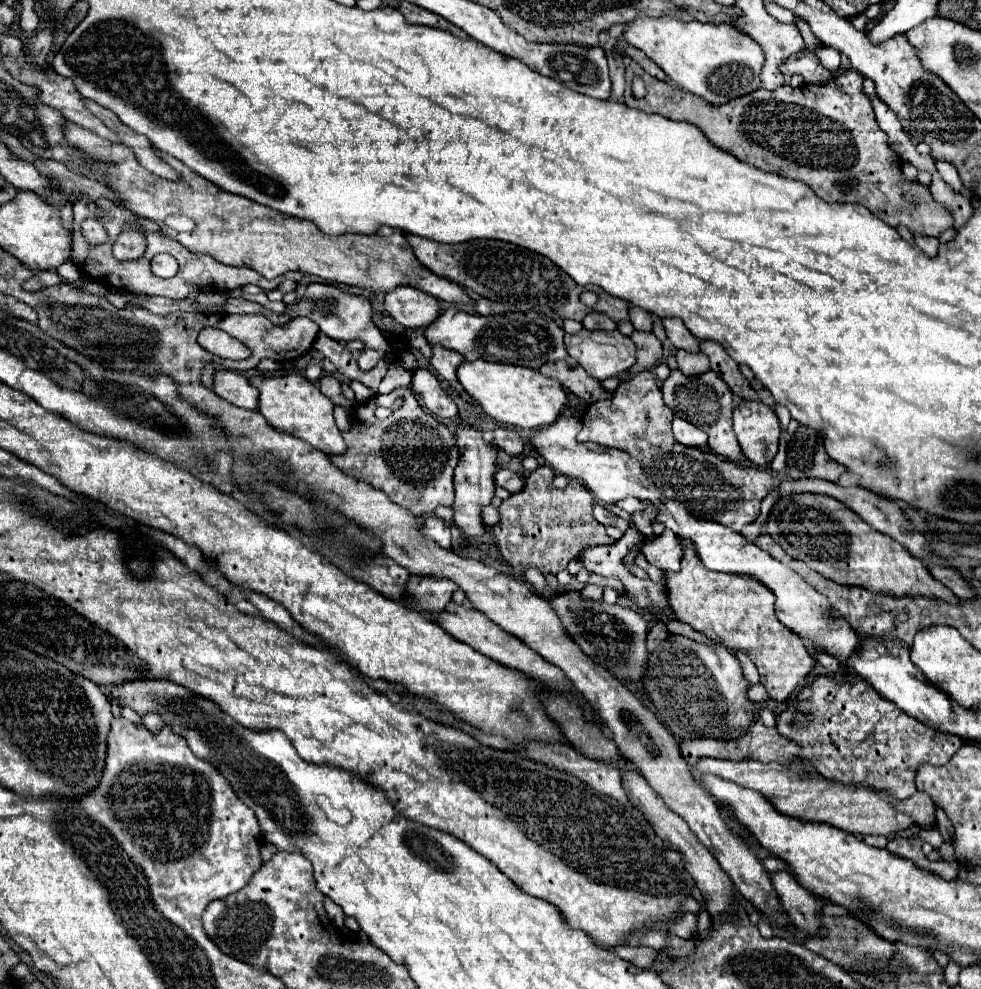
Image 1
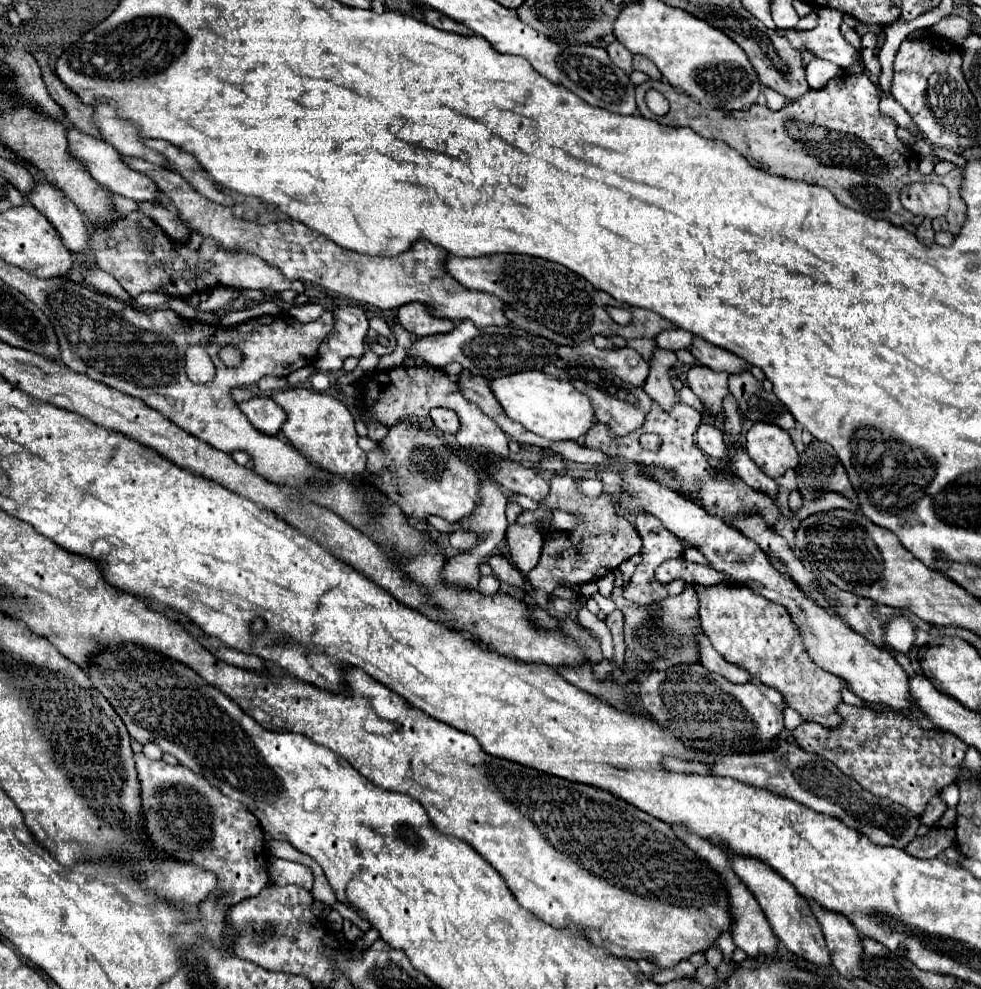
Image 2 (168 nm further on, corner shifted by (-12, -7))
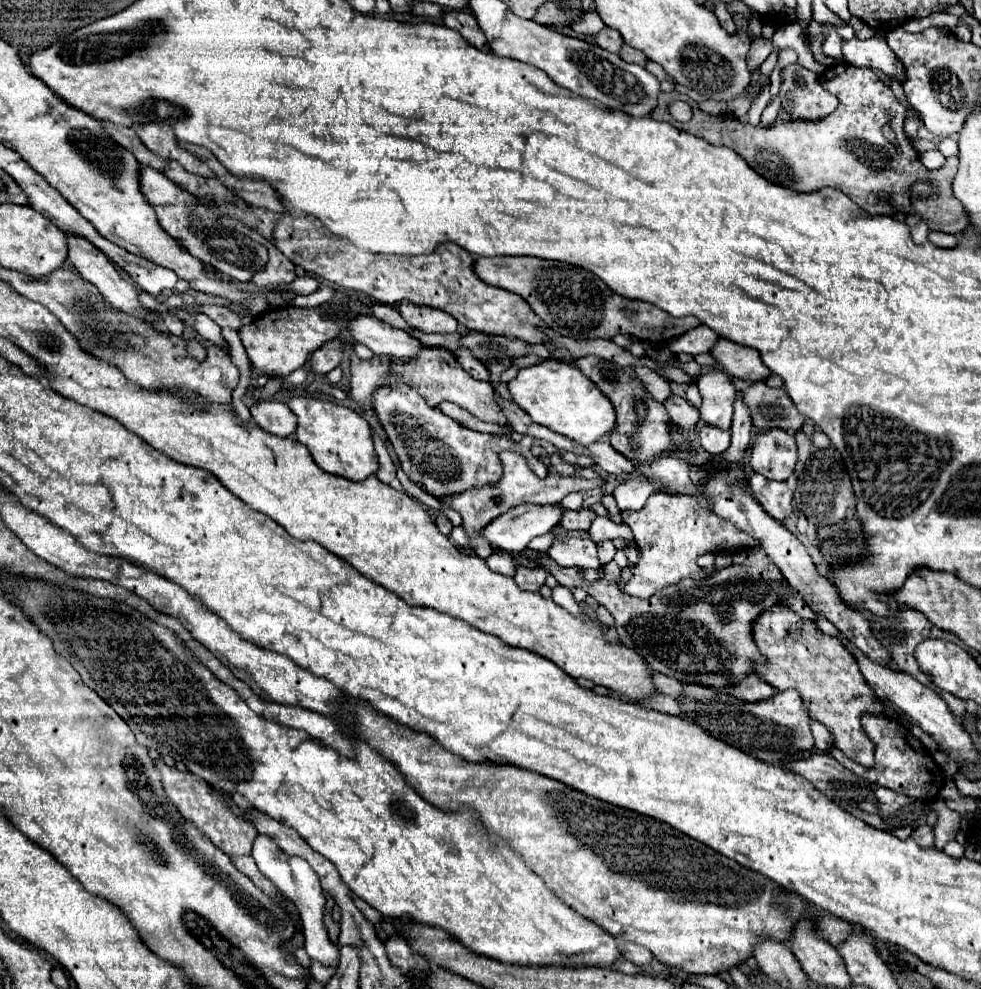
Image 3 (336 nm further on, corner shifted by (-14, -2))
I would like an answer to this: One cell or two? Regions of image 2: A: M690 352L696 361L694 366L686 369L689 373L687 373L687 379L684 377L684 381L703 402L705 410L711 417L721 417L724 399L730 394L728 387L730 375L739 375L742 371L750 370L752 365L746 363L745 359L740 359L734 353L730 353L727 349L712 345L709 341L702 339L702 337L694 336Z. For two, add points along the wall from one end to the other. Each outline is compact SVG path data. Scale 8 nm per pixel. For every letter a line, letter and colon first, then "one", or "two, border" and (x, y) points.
A: two, border (695, 363), (708, 366), (712, 370), (723, 371), (729, 376)

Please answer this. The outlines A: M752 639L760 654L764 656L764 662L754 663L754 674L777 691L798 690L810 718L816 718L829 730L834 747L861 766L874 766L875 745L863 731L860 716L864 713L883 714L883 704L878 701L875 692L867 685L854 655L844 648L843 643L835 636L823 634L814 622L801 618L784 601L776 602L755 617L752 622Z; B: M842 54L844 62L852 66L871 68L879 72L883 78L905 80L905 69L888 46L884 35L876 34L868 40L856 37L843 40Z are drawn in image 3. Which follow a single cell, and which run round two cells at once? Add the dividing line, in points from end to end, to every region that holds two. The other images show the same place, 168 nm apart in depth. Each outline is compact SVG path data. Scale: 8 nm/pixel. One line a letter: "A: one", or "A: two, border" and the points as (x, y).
A: one
B: one

